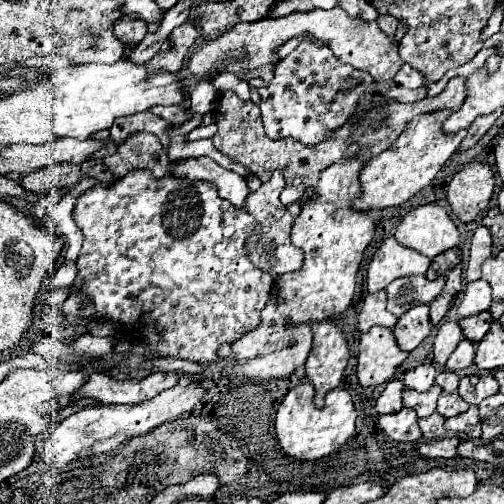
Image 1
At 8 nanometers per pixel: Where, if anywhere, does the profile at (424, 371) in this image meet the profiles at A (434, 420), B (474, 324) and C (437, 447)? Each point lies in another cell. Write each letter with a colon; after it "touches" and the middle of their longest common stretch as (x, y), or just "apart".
A: apart
B: apart
C: apart

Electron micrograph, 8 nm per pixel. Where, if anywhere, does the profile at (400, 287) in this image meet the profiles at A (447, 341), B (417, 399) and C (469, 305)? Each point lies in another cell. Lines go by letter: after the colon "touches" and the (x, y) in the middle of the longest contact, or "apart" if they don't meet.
A: apart
B: apart
C: apart

